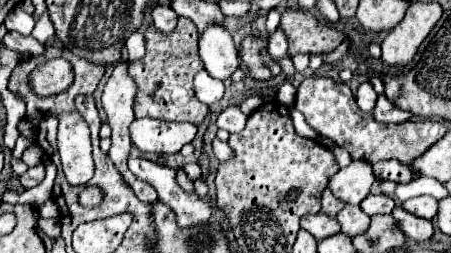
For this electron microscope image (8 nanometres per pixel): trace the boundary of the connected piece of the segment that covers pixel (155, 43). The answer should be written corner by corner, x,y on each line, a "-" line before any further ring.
180,17
178,27
170,35
162,35
160,31
156,31
156,27
148,27
144,37
146,37
146,55
138,61
128,63
128,73
138,85
134,103
136,117
202,123
208,113
208,105
196,99
192,85
194,75
204,69
202,59
198,55
196,25
190,19

